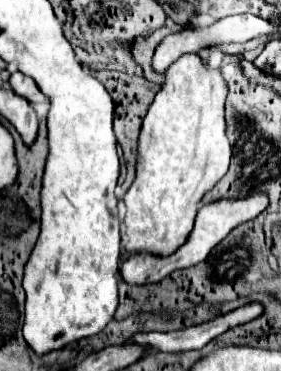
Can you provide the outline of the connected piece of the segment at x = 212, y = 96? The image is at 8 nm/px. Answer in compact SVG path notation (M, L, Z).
M195 52L177 58L165 72L163 88L157 92L139 134L135 180L127 190L125 202L125 234L123 248L127 252L151 252L151 254L173 254L189 236L201 198L215 188L215 184L227 174L231 162L231 146L225 134L225 100L227 80L221 70L211 70L203 58Z

